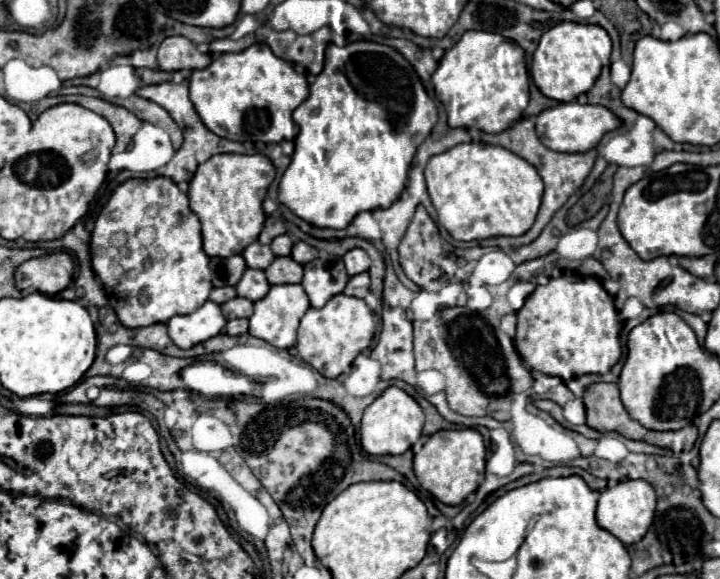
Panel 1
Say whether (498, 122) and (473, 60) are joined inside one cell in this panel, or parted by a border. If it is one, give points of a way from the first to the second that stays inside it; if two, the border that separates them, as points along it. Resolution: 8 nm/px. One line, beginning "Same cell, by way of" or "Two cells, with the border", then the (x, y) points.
Same cell, by way of (468, 95), (462, 65)

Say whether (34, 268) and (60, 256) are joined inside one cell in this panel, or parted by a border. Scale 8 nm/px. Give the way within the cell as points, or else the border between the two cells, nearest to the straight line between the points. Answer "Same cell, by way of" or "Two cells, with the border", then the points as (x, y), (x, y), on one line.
Same cell, by way of (47, 265)

